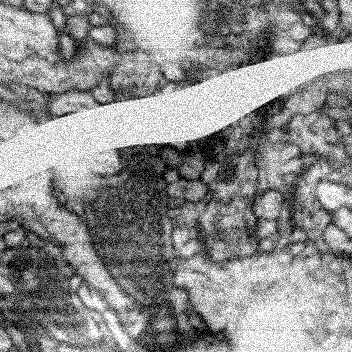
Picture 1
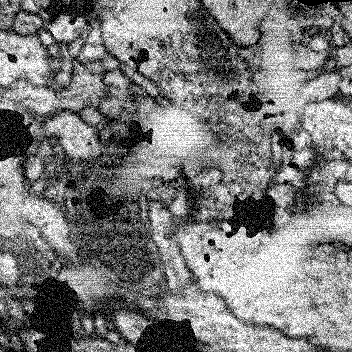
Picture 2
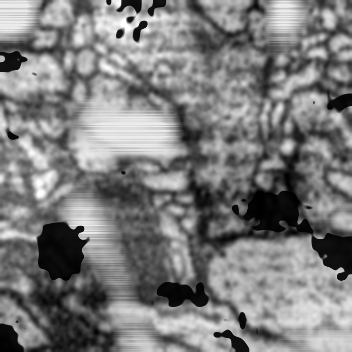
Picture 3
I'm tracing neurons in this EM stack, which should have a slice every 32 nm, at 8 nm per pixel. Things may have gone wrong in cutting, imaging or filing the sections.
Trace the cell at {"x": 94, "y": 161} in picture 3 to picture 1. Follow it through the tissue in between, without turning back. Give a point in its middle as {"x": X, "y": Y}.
{"x": 102, "y": 159}

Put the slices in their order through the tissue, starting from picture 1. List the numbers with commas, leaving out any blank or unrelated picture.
1, 2, 3

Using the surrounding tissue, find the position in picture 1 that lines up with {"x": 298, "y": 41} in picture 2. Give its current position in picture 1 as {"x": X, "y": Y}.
{"x": 276, "y": 27}

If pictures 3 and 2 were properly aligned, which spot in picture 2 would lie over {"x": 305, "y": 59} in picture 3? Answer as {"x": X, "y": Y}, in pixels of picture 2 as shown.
{"x": 317, "y": 73}

